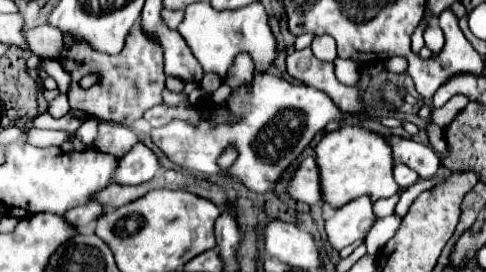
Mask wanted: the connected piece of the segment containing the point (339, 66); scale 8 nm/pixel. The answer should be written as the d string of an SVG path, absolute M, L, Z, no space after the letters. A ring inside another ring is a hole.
M335 59L335 73L337 73L337 79L341 83L347 83L347 85L359 85L361 83L361 73L357 71L355 63L349 61L349 59Z

